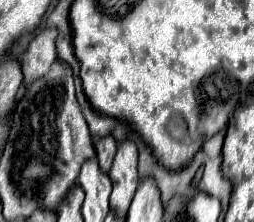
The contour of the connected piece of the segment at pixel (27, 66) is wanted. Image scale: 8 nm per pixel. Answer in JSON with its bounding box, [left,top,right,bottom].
[21,28,57,84]

